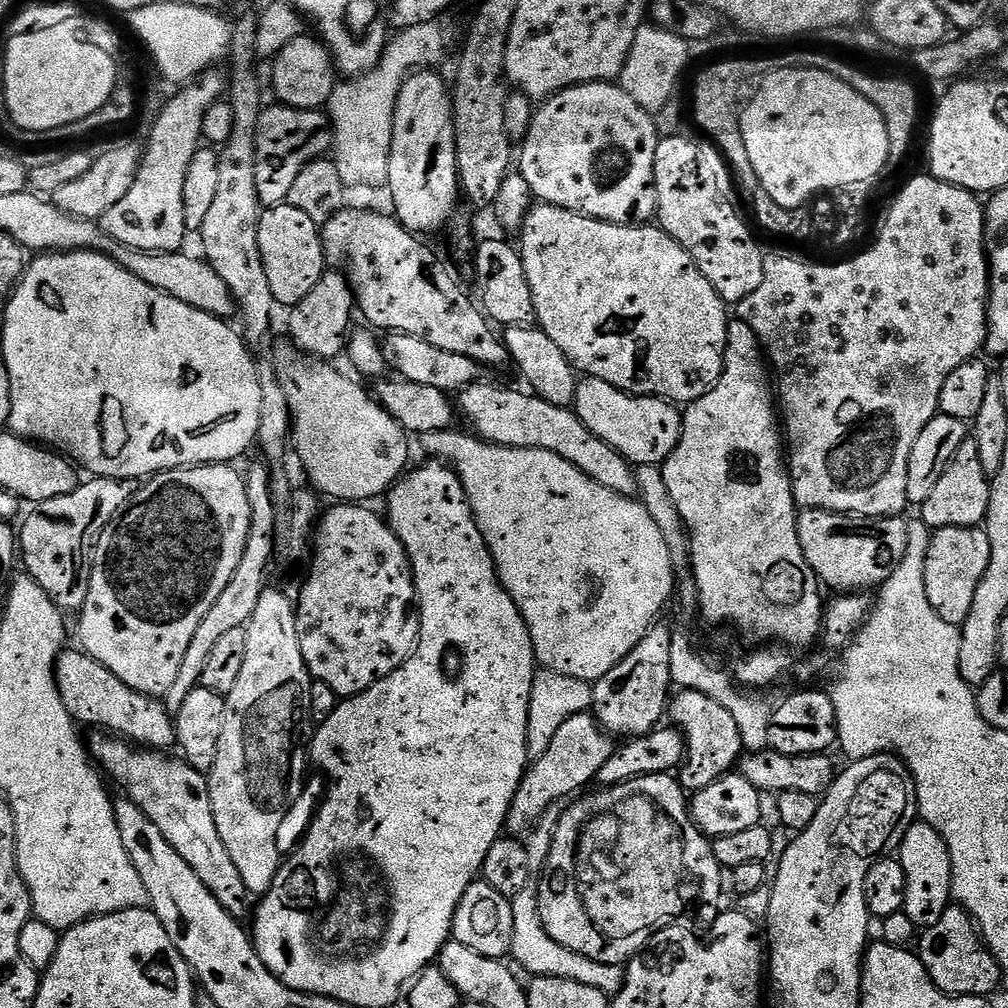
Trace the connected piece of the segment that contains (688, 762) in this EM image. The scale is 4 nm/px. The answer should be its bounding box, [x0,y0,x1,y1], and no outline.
[670,686,746,794]

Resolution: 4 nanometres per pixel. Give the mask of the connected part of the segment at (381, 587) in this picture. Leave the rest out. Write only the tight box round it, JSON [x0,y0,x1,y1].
[295,502,420,698]

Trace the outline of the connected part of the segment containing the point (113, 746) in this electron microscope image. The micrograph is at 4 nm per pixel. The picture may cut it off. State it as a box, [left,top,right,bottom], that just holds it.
[87,730,254,921]

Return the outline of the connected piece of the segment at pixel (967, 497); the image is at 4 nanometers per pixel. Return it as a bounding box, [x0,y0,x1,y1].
[919,438,992,530]

